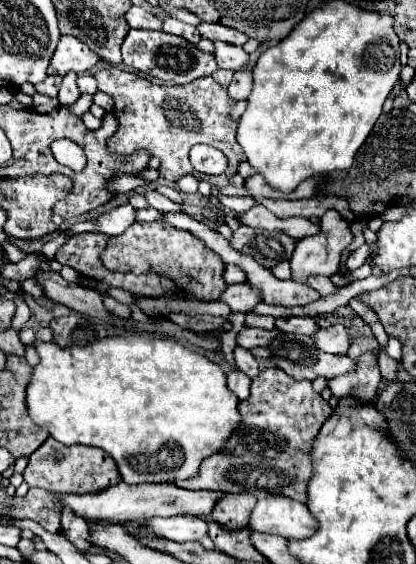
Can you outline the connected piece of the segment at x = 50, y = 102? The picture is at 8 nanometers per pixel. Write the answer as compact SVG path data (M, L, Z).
M39 93L33 95L33 109L35 109L37 113L49 113L49 111L57 109L59 105L61 105L61 103L59 103L57 99L49 99L49 97L43 97L43 95L39 95Z

